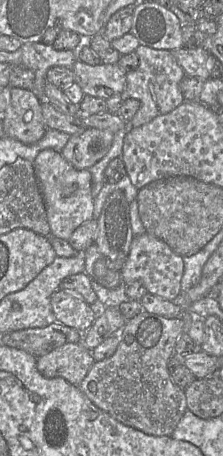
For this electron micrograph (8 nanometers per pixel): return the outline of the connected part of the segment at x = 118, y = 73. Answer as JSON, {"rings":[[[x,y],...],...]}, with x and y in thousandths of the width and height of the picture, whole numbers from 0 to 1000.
{"rings":[[[341,132],[323,151],[381,208],[480,219],[561,202],[570,160],[525,140],[413,145]]]}

